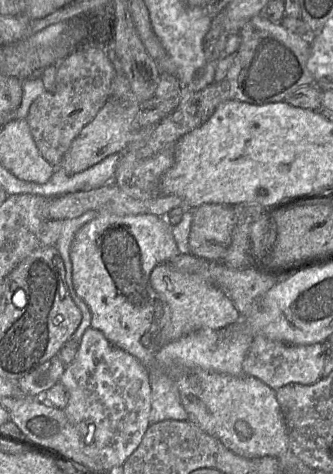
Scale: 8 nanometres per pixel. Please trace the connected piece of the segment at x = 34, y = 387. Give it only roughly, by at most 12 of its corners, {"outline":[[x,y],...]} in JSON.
{"outline":[[56,354],[17,384],[42,397],[60,381],[66,365]]}

